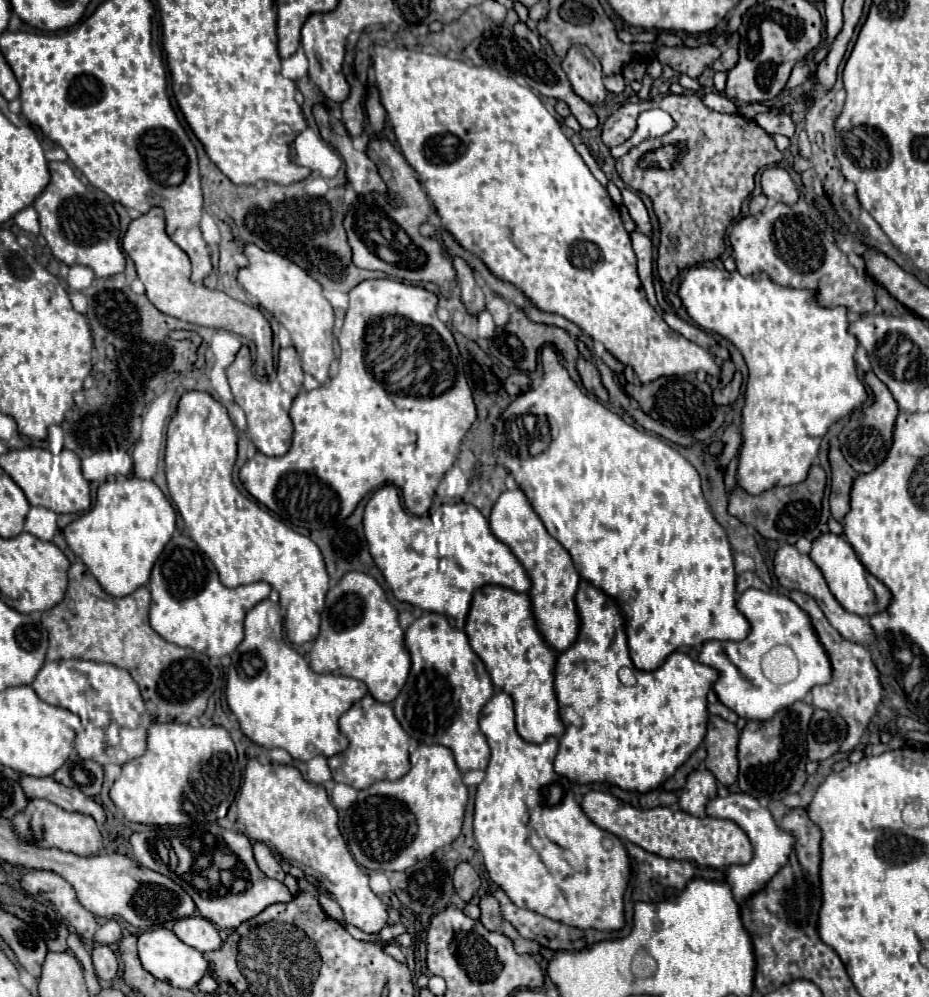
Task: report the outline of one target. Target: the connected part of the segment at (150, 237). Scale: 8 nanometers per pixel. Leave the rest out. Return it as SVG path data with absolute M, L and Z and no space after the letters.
M153 207L149 213L141 215L139 219L133 219L129 223L129 229L123 237L123 249L133 259L139 279L145 285L145 293L149 301L165 315L177 317L181 321L189 321L203 327L215 327L225 329L237 335L247 337L257 345L257 367L263 371L263 375L273 373L273 331L265 315L251 305L245 305L241 301L235 301L223 291L207 289L203 285L191 283L191 261L187 253L177 247L171 237L165 233L165 217L161 207Z

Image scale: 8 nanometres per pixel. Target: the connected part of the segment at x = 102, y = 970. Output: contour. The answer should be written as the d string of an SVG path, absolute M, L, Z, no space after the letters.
M97 945L91 957L99 979L113 979L117 975L117 957L107 945Z

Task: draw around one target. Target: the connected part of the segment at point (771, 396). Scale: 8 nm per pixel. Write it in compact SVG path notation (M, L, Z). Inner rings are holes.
M691 267L679 287L679 297L689 317L701 329L729 339L743 353L749 367L737 483L747 493L759 495L777 485L795 485L805 481L829 427L867 401L865 385L859 381L855 369L855 351L859 343L847 331L847 307L821 307L817 303L817 291L777 285L765 273L743 277L739 271L729 273L715 267Z

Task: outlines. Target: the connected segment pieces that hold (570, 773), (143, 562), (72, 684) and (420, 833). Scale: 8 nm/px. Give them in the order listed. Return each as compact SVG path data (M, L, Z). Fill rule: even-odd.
M581 581L579 583L579 591L577 591L577 609L579 609L579 617L581 617L581 629L579 629L579 641L575 641L575 645L571 645L571 649L567 649L567 651L563 651L561 655L559 655L559 659L557 659L557 667L555 667L555 693L557 693L557 701L559 701L559 711L561 711L561 719L563 719L563 725L565 725L565 733L563 733L563 737L559 739L559 753L557 753L557 757L555 757L555 771L559 773L559 775L563 775L563 777L567 777L569 781L575 781L575 783L595 783L595 781L599 781L599 783L603 783L603 781L607 781L607 783L613 783L613 785L619 785L621 789L627 789L627 791L639 791L639 793L649 793L649 791L653 791L653 789L657 789L661 783L665 783L687 759L689 759L689 755L701 745L701 741L705 739L705 735L707 735L707 717L709 717L709 711L707 711L707 693L711 691L711 687L713 687L713 683L717 681L717 677L719 677L719 673L717 673L717 669L713 669L713 667L709 667L709 665L703 665L703 663L699 663L699 661L695 661L695 659L691 659L689 655L685 655L685 653L679 653L679 651L675 651L671 657L667 657L667 661L659 667L659 669L655 669L655 671L639 671L639 669L633 669L635 665L631 663L631 659L629 659L629 645L627 645L627 635L625 635L625 615L623 615L623 611L621 611L621 605L613 599L613 597L609 597L607 593L603 593L601 589L597 589L593 583L589 583L589 581ZM621 667L631 667L633 669L633 673L635 673L635 677L637 677L637 685L633 685L633 687L625 687L621 681L619 681L619 677L617 677L617 673L619 673L619 669Z
M111 479L97 489L95 505L63 529L71 551L89 567L113 597L125 597L149 583L153 563L175 531L175 509L163 491L147 479Z
M85 659L53 661L43 665L31 687L45 703L69 709L81 717L87 737L75 739L75 751L79 757L99 761L99 765L125 765L145 753L151 717L145 709L139 687L125 669Z
M421 743L411 753L411 769L405 777L397 781L379 781L359 791L357 801L345 811L343 837L359 865L381 871L405 871L417 861L423 861L429 855L433 855L439 847L449 845L459 837L467 801L469 791L461 779L461 771L455 765L451 749L443 745Z

